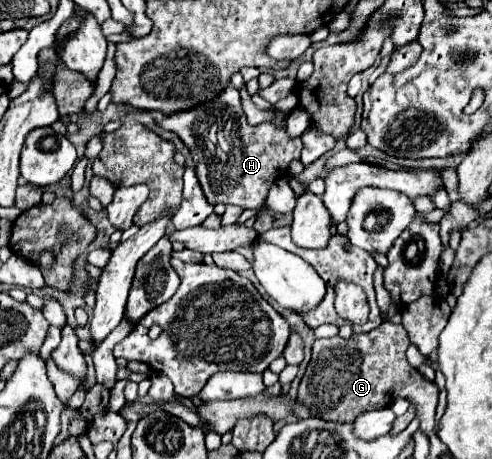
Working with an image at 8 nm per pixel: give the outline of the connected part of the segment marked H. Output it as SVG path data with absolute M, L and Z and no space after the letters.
M231 85L215 101L203 103L187 113L175 113L175 117L163 117L163 113L151 115L157 119L157 125L175 131L189 147L205 199L211 205L223 203L263 211L271 183L287 171L293 159L301 157L301 137L291 139L287 131L275 123L261 123L255 127L247 123L239 91Z

